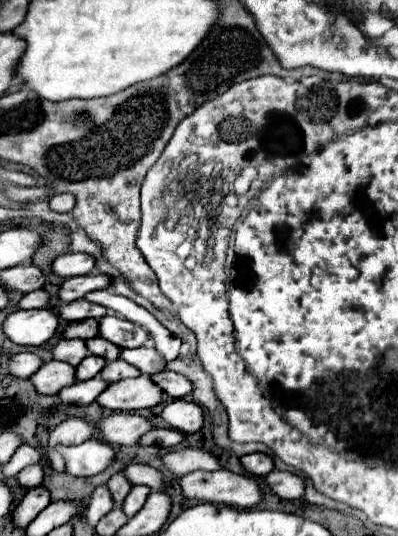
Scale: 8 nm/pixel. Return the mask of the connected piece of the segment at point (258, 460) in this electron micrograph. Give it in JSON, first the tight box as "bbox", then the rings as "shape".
{"bbox":[240,453,274,477],"shape":[[[250,453],[250,455],[244,455],[240,461],[250,473],[260,473],[258,477],[264,477],[268,475],[268,471],[274,469],[274,463],[266,453]]]}

